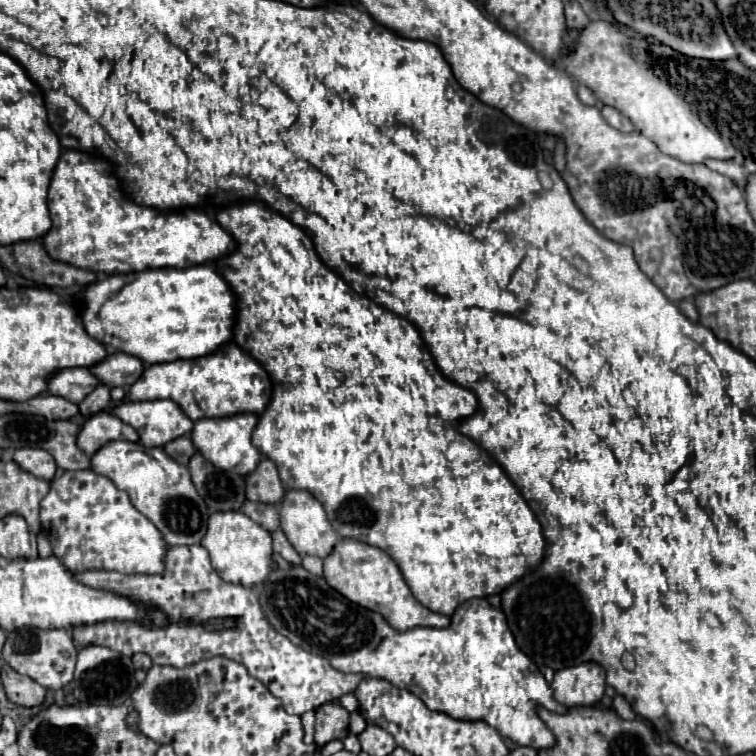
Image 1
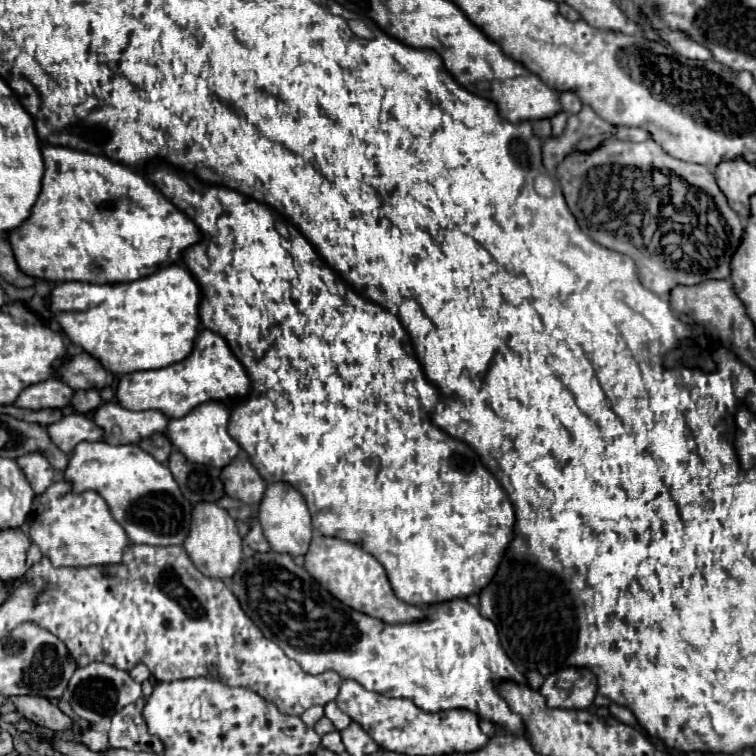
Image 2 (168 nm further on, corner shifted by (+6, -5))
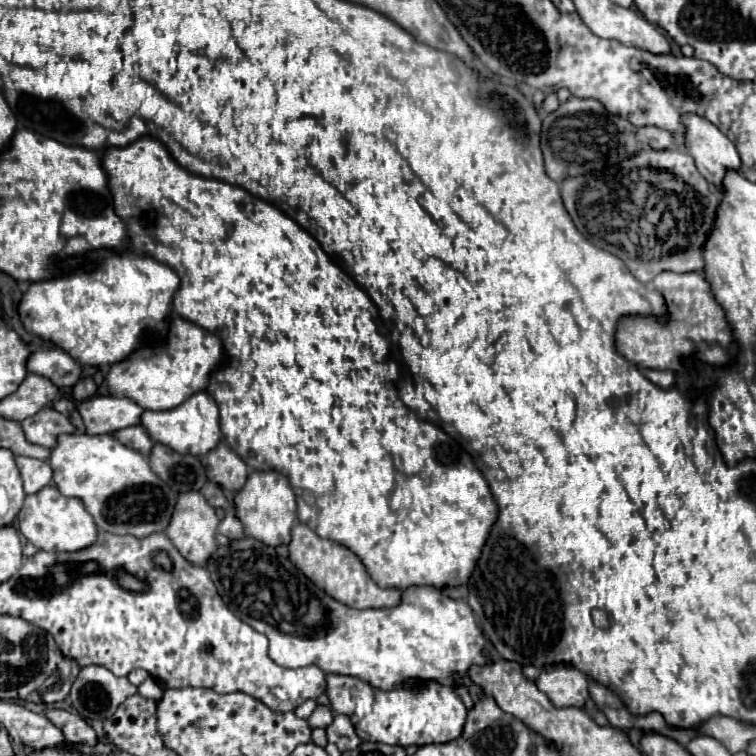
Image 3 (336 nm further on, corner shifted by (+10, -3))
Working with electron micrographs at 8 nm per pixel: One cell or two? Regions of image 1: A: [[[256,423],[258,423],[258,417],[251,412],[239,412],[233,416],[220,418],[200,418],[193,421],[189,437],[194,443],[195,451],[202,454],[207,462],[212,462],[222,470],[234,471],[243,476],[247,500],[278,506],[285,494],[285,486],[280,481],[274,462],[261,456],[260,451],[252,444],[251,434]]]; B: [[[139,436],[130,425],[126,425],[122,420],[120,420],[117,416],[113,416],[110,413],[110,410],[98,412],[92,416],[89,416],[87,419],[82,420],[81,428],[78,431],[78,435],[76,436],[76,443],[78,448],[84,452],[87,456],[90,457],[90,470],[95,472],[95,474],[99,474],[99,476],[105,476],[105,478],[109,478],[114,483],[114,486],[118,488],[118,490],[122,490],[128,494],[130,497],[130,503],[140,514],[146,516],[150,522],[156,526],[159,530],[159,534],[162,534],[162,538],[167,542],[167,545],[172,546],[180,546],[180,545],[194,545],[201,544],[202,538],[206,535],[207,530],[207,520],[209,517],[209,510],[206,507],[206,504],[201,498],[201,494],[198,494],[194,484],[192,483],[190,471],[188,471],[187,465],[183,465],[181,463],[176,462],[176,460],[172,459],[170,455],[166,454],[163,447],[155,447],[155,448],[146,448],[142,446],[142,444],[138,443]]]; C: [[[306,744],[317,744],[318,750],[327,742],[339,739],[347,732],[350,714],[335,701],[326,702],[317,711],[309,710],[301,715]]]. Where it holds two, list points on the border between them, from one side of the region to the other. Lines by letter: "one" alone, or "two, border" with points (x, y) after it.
A: two, border (262, 456), (254, 468), (243, 476)
B: two, border (137, 441), (125, 439), (110, 440), (104, 443), (90, 457)
C: two, border (316, 711), (313, 736), (315, 742)

